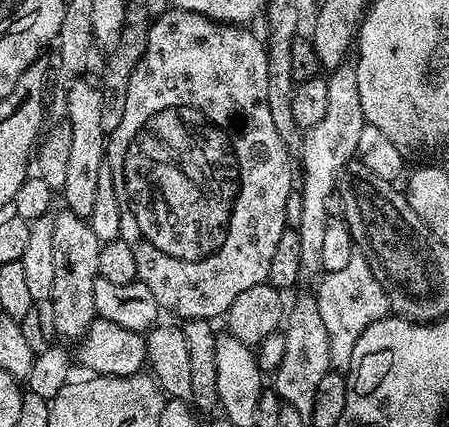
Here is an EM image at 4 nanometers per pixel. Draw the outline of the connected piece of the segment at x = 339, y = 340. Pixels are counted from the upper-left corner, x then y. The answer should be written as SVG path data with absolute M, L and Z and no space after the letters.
M355 251L352 259L348 261L348 267L335 273L326 273L320 282L322 287L316 292L316 306L322 315L324 327L327 328L330 364L335 370L346 371L354 361L356 343L360 335L364 335L369 325L382 320L391 312L386 287L379 274L372 268L367 254L365 257L362 251Z

